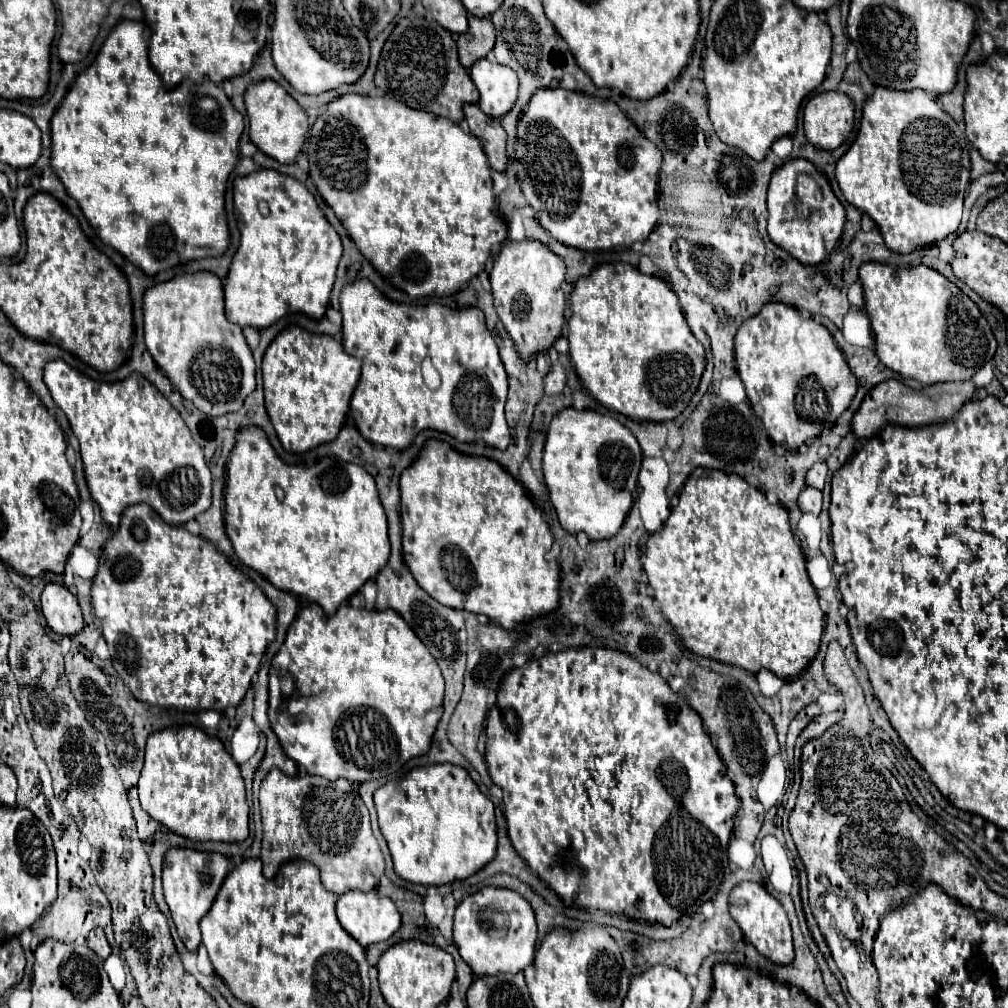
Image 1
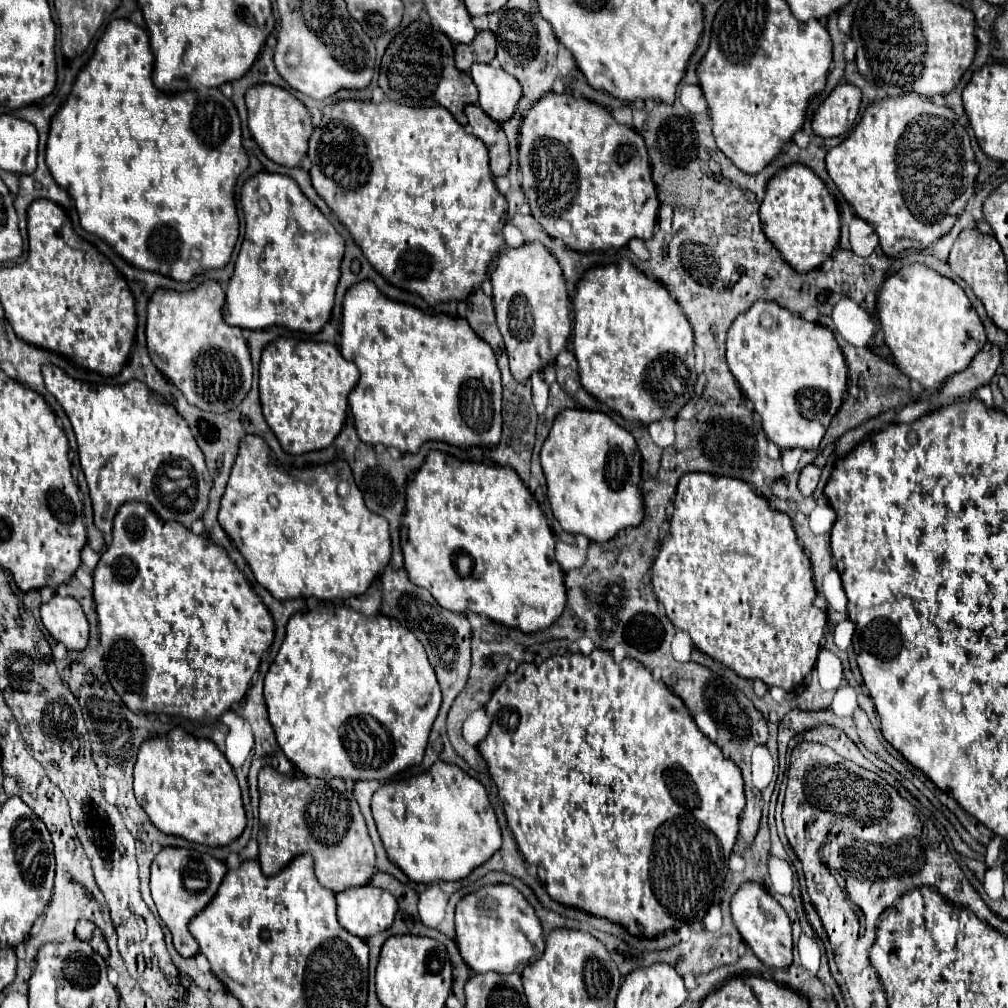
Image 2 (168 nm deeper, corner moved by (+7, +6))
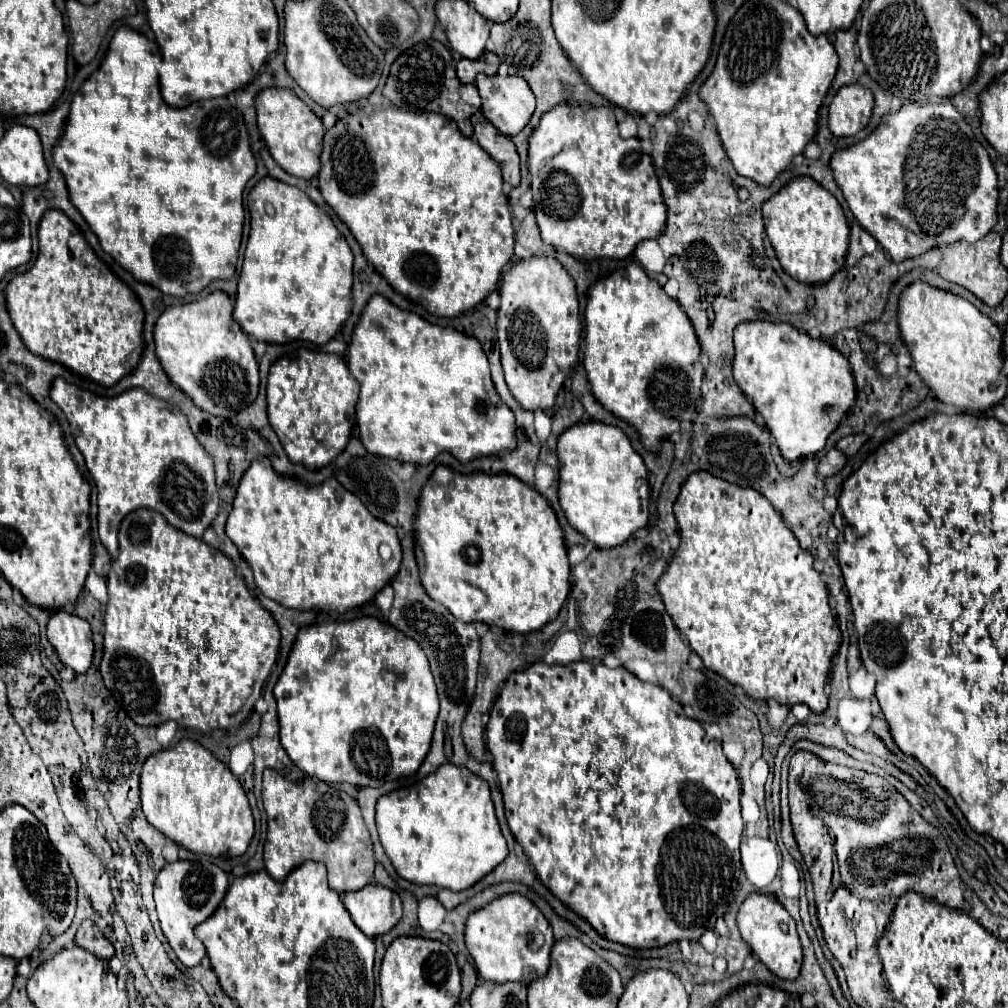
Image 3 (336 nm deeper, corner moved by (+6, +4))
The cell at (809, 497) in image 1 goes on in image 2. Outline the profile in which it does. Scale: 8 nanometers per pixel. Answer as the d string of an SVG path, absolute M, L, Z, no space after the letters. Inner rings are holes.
M810 463L810 465L806 465L806 467L802 469L800 481L798 481L798 487L800 487L802 495L808 497L808 495L814 493L814 489L816 489L816 485L818 485L818 479L820 479L820 473L822 473L822 469L816 467L814 463Z

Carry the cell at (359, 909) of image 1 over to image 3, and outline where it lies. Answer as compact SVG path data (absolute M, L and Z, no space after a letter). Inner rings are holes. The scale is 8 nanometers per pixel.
M369 883L353 893L345 893L343 905L349 911L353 923L367 937L375 937L391 931L401 919L399 895L375 883Z

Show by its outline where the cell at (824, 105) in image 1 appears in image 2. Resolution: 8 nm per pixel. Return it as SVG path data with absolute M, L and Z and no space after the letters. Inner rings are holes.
M838 85L814 113L812 129L820 137L838 137L852 129L862 103L862 91L856 85Z

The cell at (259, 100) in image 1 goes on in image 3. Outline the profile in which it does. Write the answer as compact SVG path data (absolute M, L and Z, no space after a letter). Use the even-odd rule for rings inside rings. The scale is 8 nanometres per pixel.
M269 87L263 89L257 95L255 101L255 111L257 111L257 127L259 133L271 153L271 157L277 161L277 165L281 165L287 173L297 175L301 179L311 179L319 173L319 155L321 155L321 143L323 143L323 125L321 119L289 89L277 89L277 87ZM309 137L315 137L317 141L309 147Z

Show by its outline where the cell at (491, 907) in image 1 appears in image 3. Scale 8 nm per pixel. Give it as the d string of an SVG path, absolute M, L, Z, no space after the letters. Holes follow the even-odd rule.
M507 893L497 897L489 905L469 913L465 923L465 945L475 961L479 977L495 983L505 983L505 981L529 983L545 975L549 969L553 933L543 913L527 897L519 893ZM529 933L543 935L543 947L531 949L527 941Z

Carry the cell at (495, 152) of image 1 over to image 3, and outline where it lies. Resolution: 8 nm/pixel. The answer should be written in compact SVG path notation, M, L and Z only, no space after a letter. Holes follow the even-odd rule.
M477 111L471 117L471 123L477 143L499 163L503 181L507 181L511 187L517 187L521 173L519 173L519 155L513 141L499 129L495 129L481 111Z

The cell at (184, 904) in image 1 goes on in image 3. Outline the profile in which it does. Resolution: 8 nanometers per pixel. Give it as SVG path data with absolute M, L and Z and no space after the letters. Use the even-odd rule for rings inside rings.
M173 861L155 879L155 903L161 929L185 967L195 967L205 957L205 945L195 937L193 927L203 923L221 903L229 877L211 861Z

